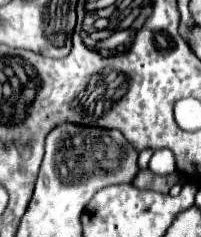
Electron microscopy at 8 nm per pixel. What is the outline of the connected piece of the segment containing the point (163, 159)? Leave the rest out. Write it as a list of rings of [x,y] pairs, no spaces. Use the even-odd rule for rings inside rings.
[[[168,149],[154,151],[154,155],[152,155],[152,159],[150,159],[150,171],[152,171],[152,173],[158,173],[158,175],[174,173],[174,171],[176,171],[176,165],[174,165],[174,155],[172,155],[172,151],[168,151]]]

